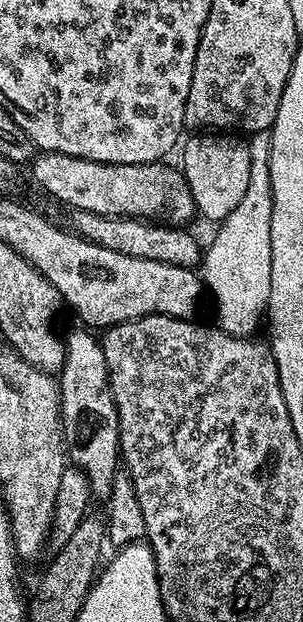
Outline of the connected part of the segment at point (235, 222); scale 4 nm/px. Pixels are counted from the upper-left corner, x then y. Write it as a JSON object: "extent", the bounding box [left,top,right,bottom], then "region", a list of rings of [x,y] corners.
{"extent":[201,132,273,336],"region":[[[257,132],[249,140],[252,169],[249,186],[241,202],[218,225],[211,245],[206,245],[201,261],[201,279],[206,291],[215,299],[215,316],[218,327],[230,336],[256,335],[261,321],[267,315],[273,246],[271,245],[271,219],[273,194],[271,193],[271,134]]]}

